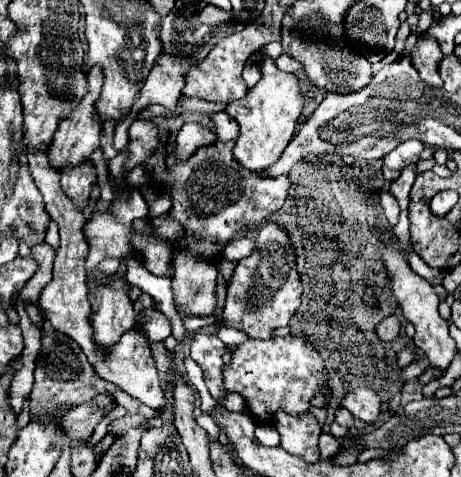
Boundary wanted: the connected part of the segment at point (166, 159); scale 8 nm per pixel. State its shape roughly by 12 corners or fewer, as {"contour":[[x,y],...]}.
{"contour":[[150,117],[158,149],[142,163],[184,223],[174,251],[218,263],[264,223],[290,181],[244,169],[234,141],[176,159],[182,117]]}

